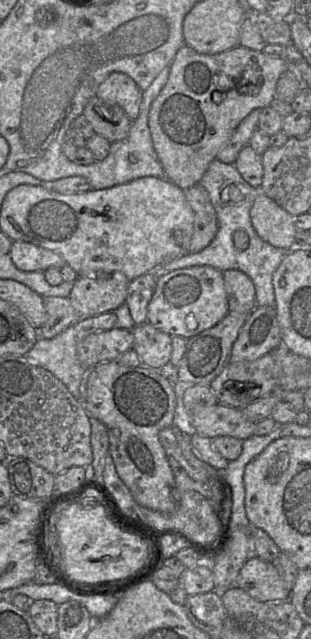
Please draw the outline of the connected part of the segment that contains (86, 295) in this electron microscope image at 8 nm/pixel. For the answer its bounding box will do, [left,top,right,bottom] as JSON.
[68,272,130,320]

